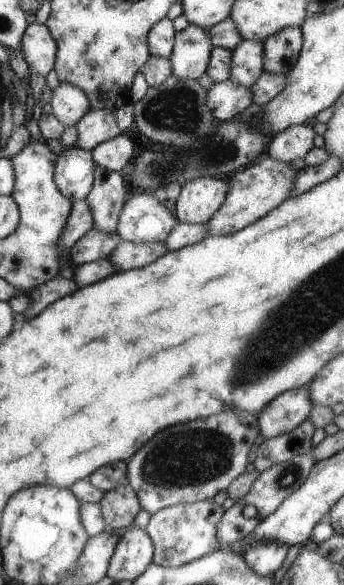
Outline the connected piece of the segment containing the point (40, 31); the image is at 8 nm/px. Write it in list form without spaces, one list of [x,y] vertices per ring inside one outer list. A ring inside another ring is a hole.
[[[29,24],[17,51],[23,55],[31,75],[46,78],[54,69],[57,45],[45,24]]]

